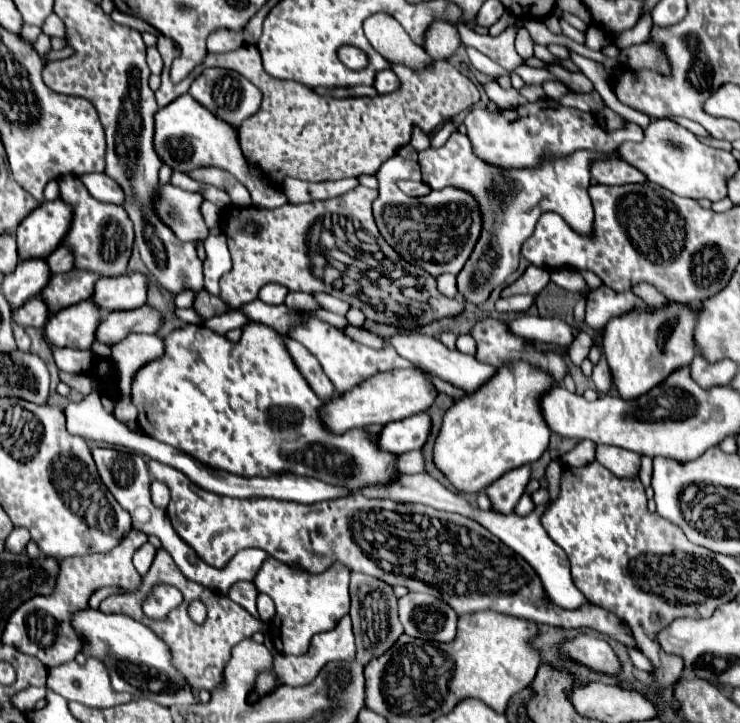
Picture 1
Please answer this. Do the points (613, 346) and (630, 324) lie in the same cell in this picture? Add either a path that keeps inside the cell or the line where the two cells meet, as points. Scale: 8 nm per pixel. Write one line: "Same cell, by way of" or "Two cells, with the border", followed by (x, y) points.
Same cell, by way of (614, 331)

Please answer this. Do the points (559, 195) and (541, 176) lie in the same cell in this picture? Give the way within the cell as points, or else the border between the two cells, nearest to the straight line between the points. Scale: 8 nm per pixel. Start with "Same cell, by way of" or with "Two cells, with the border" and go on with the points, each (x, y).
Same cell, by way of (553, 183)

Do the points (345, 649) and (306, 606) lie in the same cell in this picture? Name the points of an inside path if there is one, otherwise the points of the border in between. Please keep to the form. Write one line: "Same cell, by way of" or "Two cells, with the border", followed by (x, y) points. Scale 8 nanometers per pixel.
Two cells, with the border (277, 652), (282, 653), (282, 655), (296, 656), (300, 656), (304, 653), (307, 653), (313, 636), (323, 632), (331, 631), (347, 614), (349, 614)

